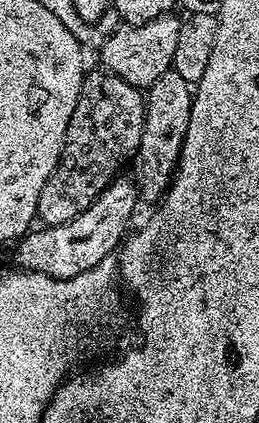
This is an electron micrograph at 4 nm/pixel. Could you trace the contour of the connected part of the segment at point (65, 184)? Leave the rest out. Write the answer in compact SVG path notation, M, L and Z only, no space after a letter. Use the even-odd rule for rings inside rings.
M102 67L88 72L83 78L81 95L77 107L73 107L73 119L69 119L67 128L67 142L59 156L59 166L49 175L45 187L41 191L39 200L38 220L44 226L60 225L85 211L105 191L105 187L114 181L119 169L127 160L134 158L139 151L141 135L143 134L143 110L145 108L145 97L135 86L125 83L117 75L108 73Z

